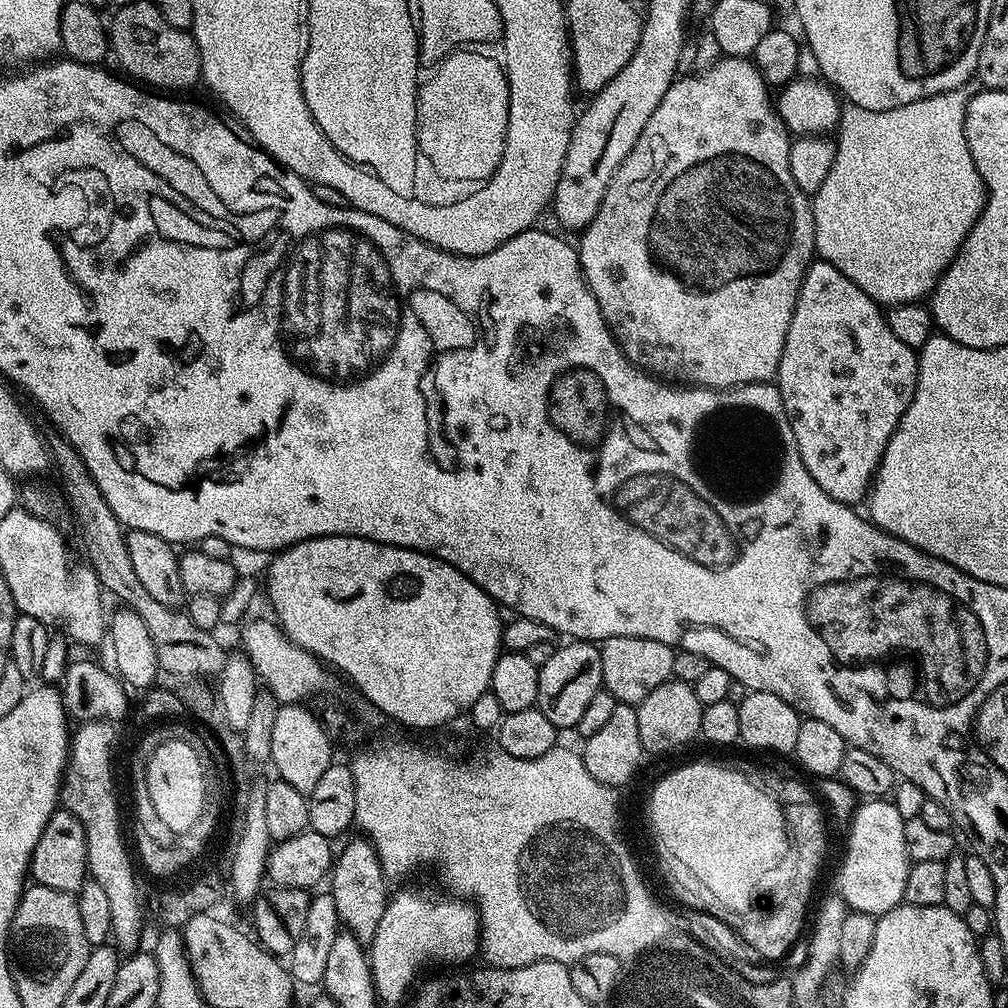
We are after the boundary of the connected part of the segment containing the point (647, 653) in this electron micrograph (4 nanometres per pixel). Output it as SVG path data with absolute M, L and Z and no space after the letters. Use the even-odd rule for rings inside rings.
M615 636L603 641L599 650L602 658L603 691L614 694L614 698L621 704L638 706L644 701L646 694L650 694L650 690L658 690L658 686L673 679L676 652L668 644L654 638Z

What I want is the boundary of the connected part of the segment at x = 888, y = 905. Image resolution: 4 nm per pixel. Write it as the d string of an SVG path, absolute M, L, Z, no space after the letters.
M868 798L857 803L856 813L846 829L848 845L844 848L844 861L836 880L840 887L838 895L851 911L879 918L904 903L906 874L910 867L904 821L891 799Z

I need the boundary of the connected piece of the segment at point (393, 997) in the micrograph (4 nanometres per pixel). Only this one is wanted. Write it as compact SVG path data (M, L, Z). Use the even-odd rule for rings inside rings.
M408 890L389 899L370 945L372 982L381 1005L403 1001L409 995L412 979L423 968L431 964L460 964L477 955L480 913L467 899L444 896L437 898L432 892Z

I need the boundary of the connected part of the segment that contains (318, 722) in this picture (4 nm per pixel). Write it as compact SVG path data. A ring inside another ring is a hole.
M303 703L280 704L276 709L274 718L274 735L270 737L270 750L272 751L271 767L276 767L275 775L284 780L294 790L310 793L322 774L334 763L332 756L333 737L328 735L321 717L316 716Z

